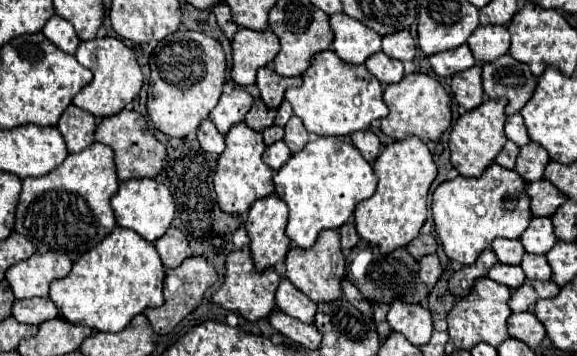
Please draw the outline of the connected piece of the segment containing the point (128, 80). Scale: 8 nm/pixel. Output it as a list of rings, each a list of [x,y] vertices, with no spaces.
[[[97,37],[93,41],[83,41],[75,53],[77,61],[85,65],[89,71],[93,71],[93,81],[83,87],[75,99],[73,105],[89,111],[95,117],[111,117],[117,115],[127,103],[131,103],[143,85],[143,73],[137,63],[135,53],[117,37]]]

